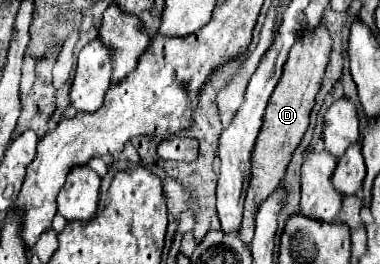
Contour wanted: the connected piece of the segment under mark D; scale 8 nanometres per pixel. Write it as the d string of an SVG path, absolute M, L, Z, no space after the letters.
M319 26L305 38L299 38L289 52L281 80L269 98L259 136L255 140L255 150L251 154L251 180L249 180L249 188L245 194L243 226L239 230L239 234L247 246L251 244L251 238L253 238L255 212L257 212L259 204L277 190L281 178L285 176L285 168L291 160L291 154L297 148L297 144L301 142L301 138L309 126L309 112L311 112L311 108L315 104L315 96L321 88L325 66L329 62L329 52L331 52L331 38L329 38L329 32L325 26Z

